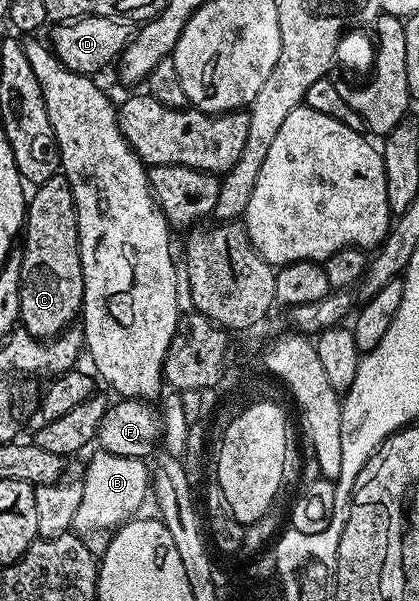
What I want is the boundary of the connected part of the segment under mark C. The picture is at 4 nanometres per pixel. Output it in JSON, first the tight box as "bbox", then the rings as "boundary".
{"bbox":[21,174,83,339],"boundary":[[[63,174],[49,177],[49,181],[38,184],[27,200],[27,217],[21,232],[21,313],[22,330],[34,339],[54,339],[66,331],[80,318],[83,310],[83,270],[77,233],[77,213],[69,181]]]}

